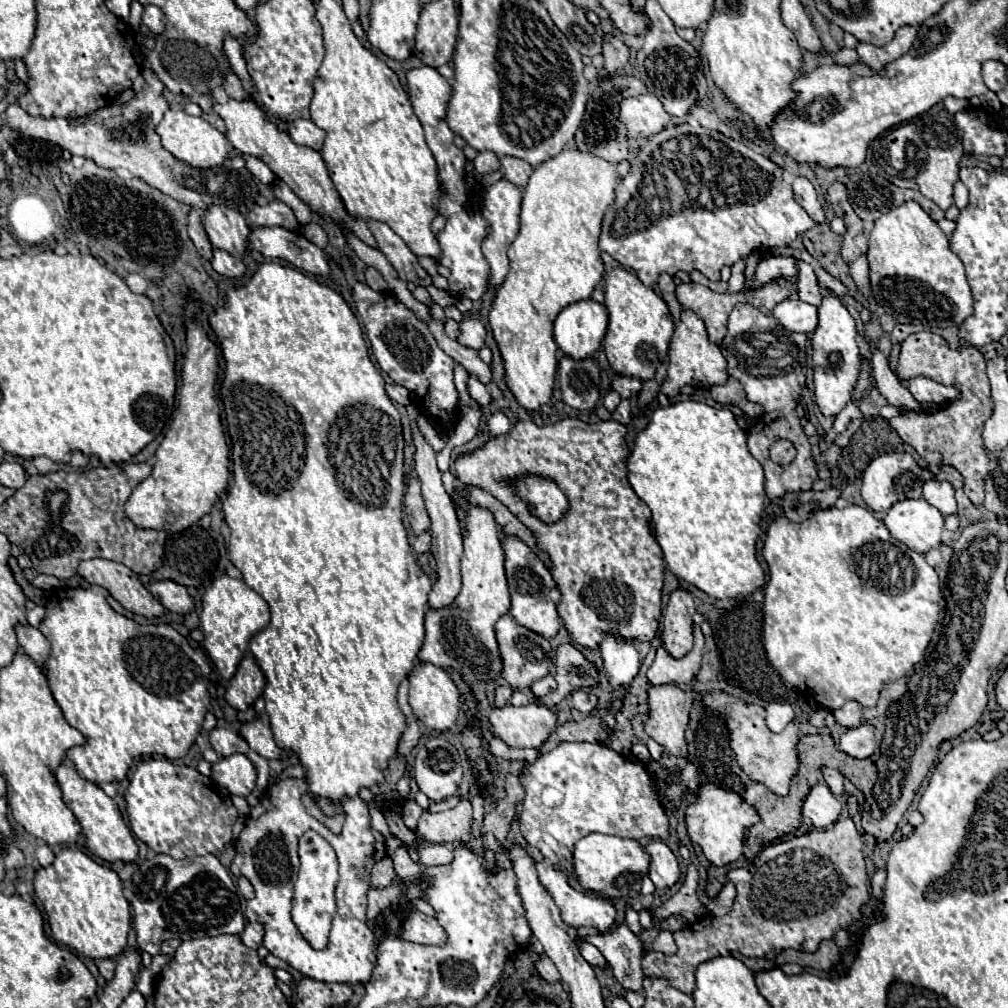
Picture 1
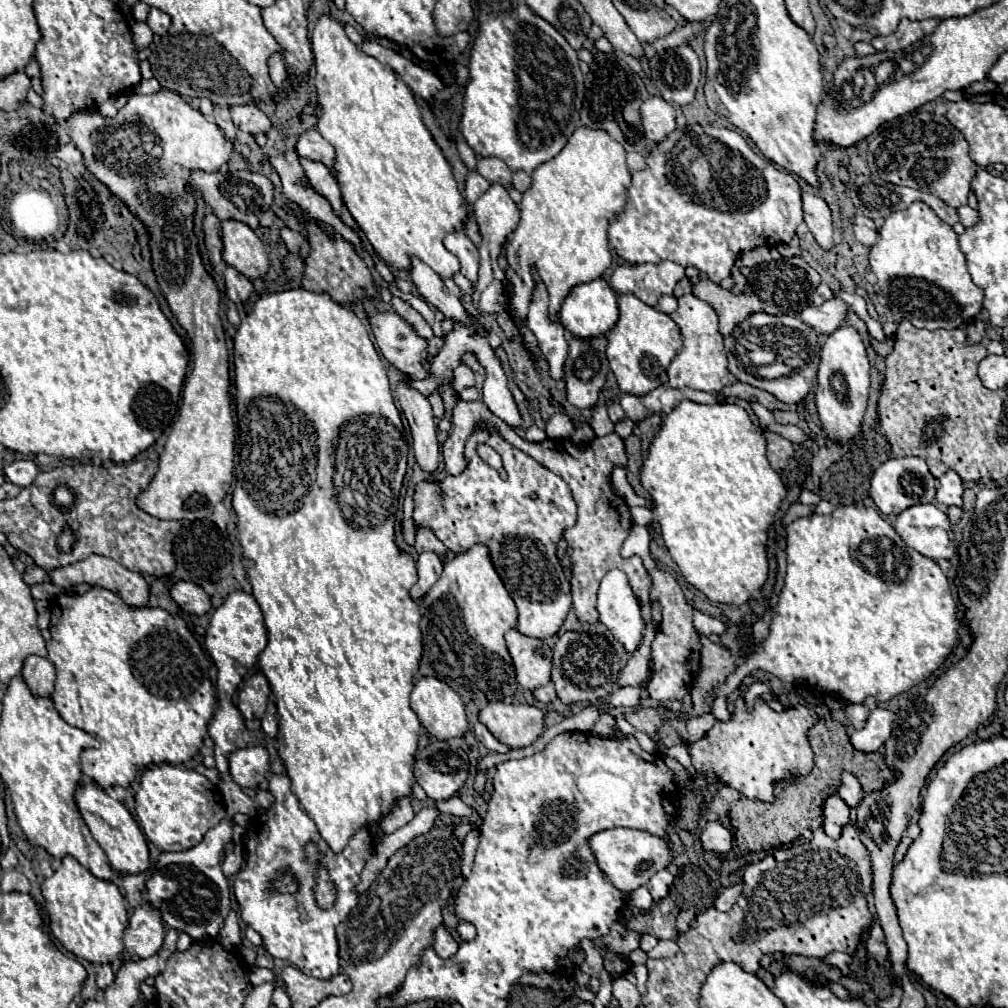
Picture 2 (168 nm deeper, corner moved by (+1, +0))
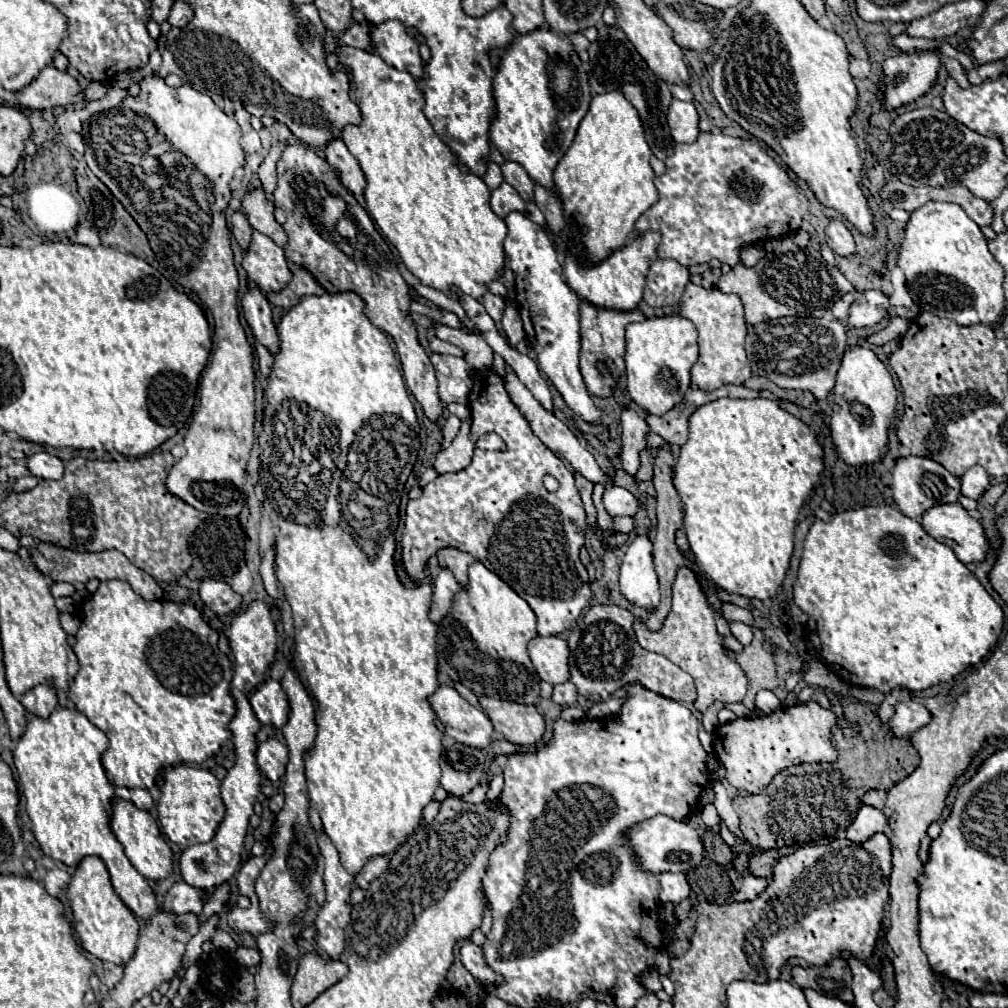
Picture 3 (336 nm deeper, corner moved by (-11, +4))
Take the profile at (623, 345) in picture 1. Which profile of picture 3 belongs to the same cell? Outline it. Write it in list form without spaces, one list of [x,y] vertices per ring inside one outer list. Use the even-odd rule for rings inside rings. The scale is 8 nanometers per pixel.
[[[650,316],[626,328],[626,374],[632,400],[650,414],[664,414],[690,388],[690,368],[698,358],[696,328],[682,316]]]

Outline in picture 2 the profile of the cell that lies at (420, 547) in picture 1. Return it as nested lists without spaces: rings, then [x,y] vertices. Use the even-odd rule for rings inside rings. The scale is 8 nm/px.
[[[422,552],[416,562],[416,568],[418,568],[418,582],[410,590],[410,596],[414,600],[422,598],[432,588],[432,584],[440,578],[442,560],[434,552]]]

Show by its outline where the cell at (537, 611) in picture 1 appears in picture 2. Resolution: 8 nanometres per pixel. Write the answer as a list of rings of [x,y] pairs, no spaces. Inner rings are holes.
[[[478,424],[466,440],[464,456],[468,464],[462,474],[446,476],[442,482],[416,484],[414,526],[432,530],[454,554],[470,550],[474,544],[486,544],[498,576],[518,606],[518,632],[542,640],[554,636],[572,608],[570,582],[556,556],[556,542],[566,528],[576,524],[576,502],[572,492],[560,476],[514,448],[494,428],[484,424]],[[478,442],[490,444],[500,452],[508,472],[506,480],[474,452]],[[534,492],[538,494],[538,500],[530,498]]]

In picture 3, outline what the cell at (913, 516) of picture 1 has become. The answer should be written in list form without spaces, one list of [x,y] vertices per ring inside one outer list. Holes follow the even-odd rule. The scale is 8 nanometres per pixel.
[[[938,504],[932,506],[920,518],[922,528],[942,544],[954,550],[962,562],[980,562],[986,558],[986,538],[982,524],[972,518],[960,504]]]

